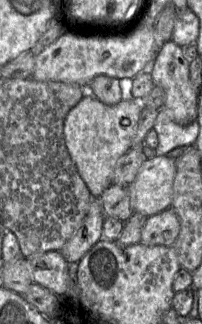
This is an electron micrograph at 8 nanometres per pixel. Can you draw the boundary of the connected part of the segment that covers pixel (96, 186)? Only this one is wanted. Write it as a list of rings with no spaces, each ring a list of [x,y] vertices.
[[[87,91],[64,120],[64,140],[78,173],[94,198],[111,186],[118,159],[132,148],[132,139],[143,106],[139,100],[122,99],[115,105],[106,105]]]

